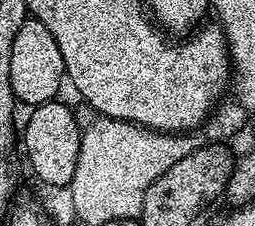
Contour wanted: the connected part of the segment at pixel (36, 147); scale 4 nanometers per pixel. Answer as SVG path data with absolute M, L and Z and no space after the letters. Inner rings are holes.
M56 98L30 109L31 117L27 125L21 128L21 148L27 151L31 172L41 183L51 188L66 189L73 178L73 170L77 170L77 154L81 150L83 133L74 118L74 107L62 104L61 101Z

